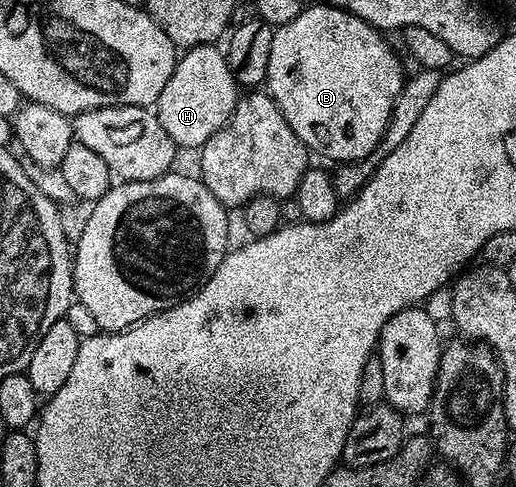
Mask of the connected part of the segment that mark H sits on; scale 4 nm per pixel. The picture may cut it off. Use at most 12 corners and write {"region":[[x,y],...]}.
{"region":[[185,50],[156,106],[175,146],[224,127],[240,86],[225,52]]}

